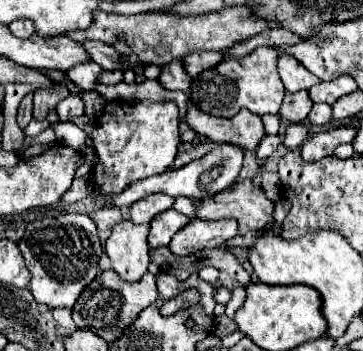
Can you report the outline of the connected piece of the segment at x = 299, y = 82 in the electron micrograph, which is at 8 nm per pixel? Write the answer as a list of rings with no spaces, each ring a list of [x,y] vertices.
[[[279,56],[279,76],[285,84],[287,92],[299,92],[299,90],[309,90],[311,86],[319,84],[321,80],[313,76],[307,68],[303,68],[301,62],[293,60],[293,56]]]

